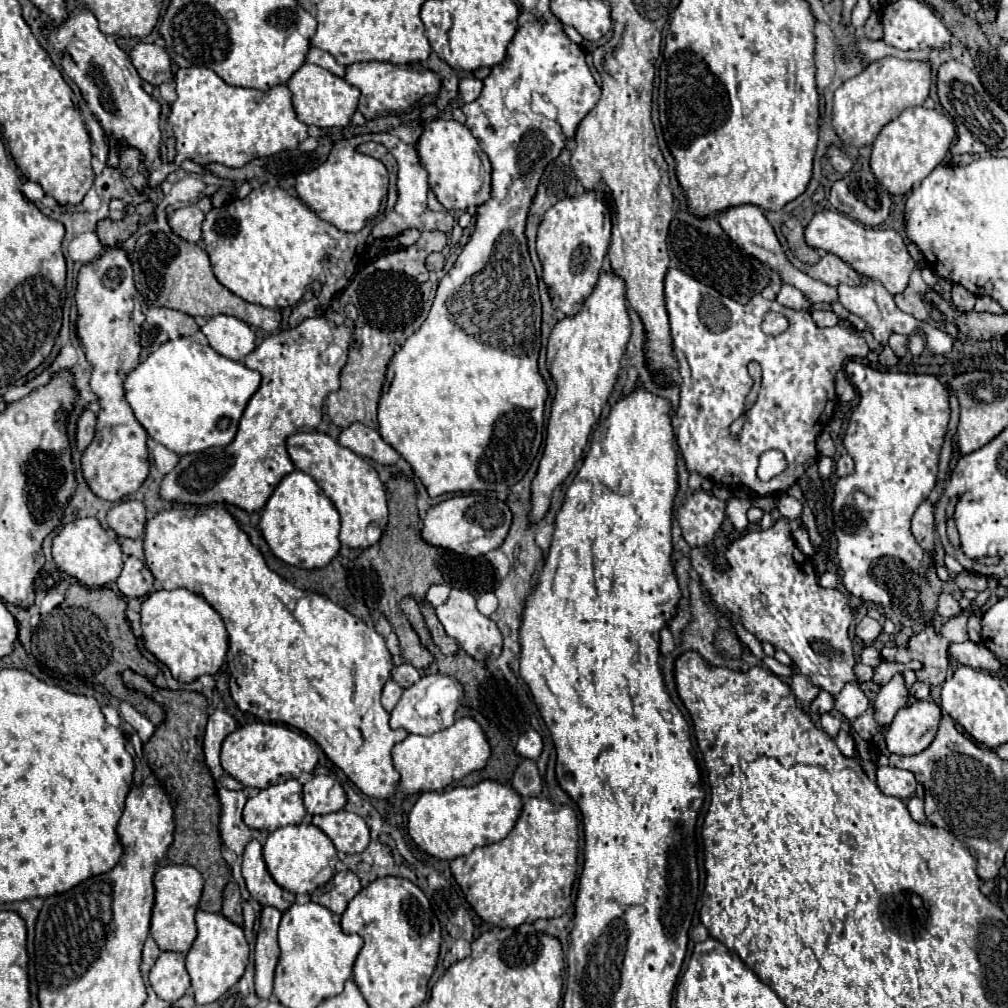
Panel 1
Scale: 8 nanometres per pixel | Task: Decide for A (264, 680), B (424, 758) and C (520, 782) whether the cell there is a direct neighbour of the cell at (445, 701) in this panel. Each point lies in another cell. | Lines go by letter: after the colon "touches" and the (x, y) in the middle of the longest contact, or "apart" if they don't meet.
A: touches (397, 727)
B: touches (435, 731)
C: apart

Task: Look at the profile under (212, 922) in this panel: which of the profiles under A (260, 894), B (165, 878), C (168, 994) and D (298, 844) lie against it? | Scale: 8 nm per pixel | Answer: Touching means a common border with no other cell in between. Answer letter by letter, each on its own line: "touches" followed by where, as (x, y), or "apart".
A: apart
B: touches (196, 931)
C: touches (187, 972)
D: apart

